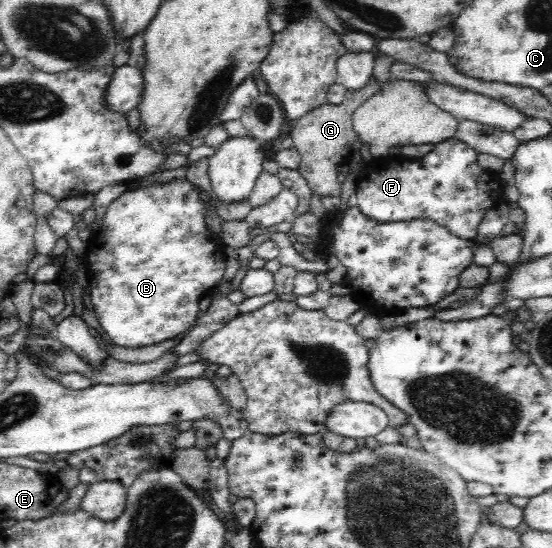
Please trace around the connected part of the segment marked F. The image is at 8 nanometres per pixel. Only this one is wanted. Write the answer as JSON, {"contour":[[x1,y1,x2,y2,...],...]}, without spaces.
{"contour":[[454,136,435,144,422,157,368,163,357,178,357,206,379,223,428,219,464,240,474,239,484,215,498,206,496,198,503,187,497,175,480,167,478,154]]}

